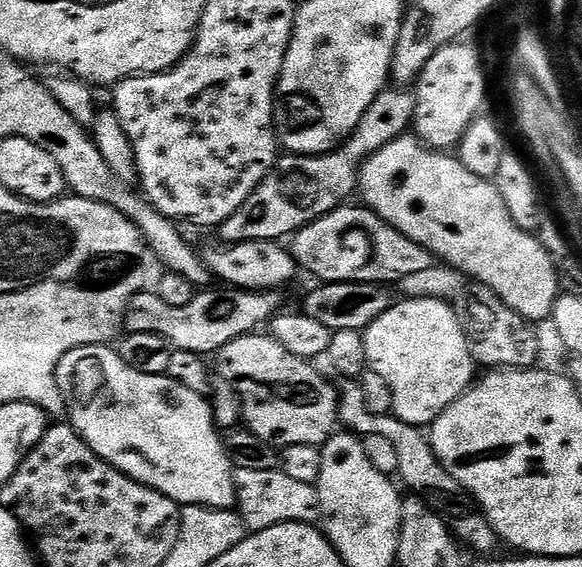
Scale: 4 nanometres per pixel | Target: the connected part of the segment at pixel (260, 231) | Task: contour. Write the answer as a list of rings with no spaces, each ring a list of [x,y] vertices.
[[[386,88],[366,108],[356,131],[339,148],[315,156],[284,156],[277,167],[234,216],[218,228],[221,243],[274,242],[287,239],[331,210],[345,205],[358,190],[360,167],[386,144],[405,137],[416,120],[416,95],[404,88]]]

